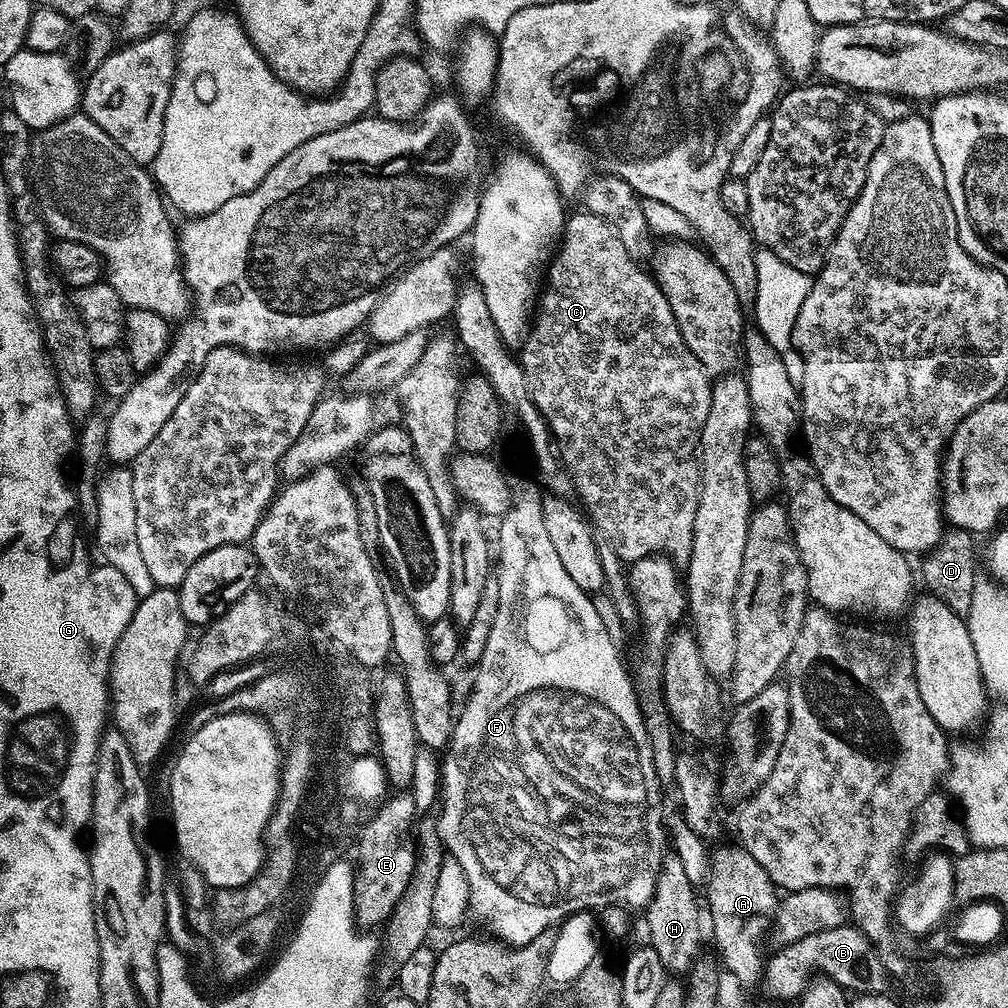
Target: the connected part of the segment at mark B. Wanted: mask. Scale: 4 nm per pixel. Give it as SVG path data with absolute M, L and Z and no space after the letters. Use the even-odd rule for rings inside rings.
M841 926L834 930L806 934L806 938L790 942L790 946L785 948L776 948L773 953L772 957L767 957L762 973L764 992L772 1000L799 1001L804 987L815 972L828 976L852 994L880 994L885 991L886 969L880 955L855 926Z

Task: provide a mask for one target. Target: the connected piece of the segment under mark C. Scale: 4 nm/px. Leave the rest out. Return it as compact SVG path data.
M579 210L567 217L564 222L563 237L546 269L546 287L538 300L538 311L534 316L528 339L523 341L518 359L524 366L524 377L528 383L528 394L532 403L548 423L548 431L554 441L558 459L572 481L575 495L584 499L583 507L594 525L595 531L622 558L642 556L665 556L676 566L687 565L692 557L692 535L694 534L694 514L698 514L700 497L700 461L698 449L702 426L706 414L710 414L712 380L702 362L686 346L678 330L678 322L670 310L670 302L662 294L655 280L627 252L619 234L602 218L585 210Z

